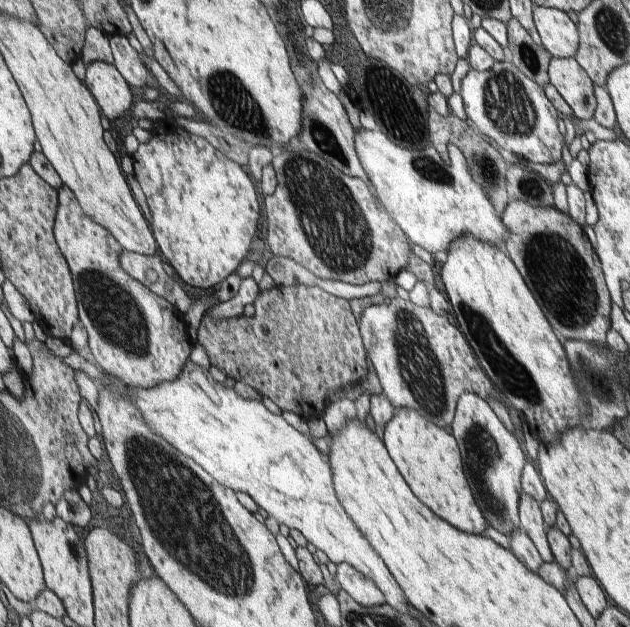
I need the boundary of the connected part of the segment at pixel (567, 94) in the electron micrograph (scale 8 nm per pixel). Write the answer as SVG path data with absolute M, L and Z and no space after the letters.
M552 58L547 67L549 83L568 104L575 117L593 117L593 82L574 58Z

